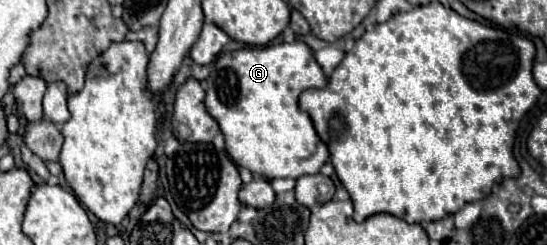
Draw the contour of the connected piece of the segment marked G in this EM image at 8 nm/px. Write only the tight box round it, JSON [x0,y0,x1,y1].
[206,41,328,181]

